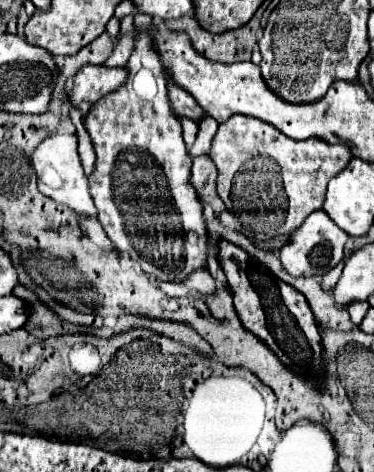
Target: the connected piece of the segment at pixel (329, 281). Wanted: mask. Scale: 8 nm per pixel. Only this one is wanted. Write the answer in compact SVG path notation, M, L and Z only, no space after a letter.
M339 263L338 265L336 265L336 267L334 267L334 269L332 269L332 271L330 271L330 273L325 273L323 275L322 288L326 289L326 291L333 290L342 274L343 268L344 263Z

